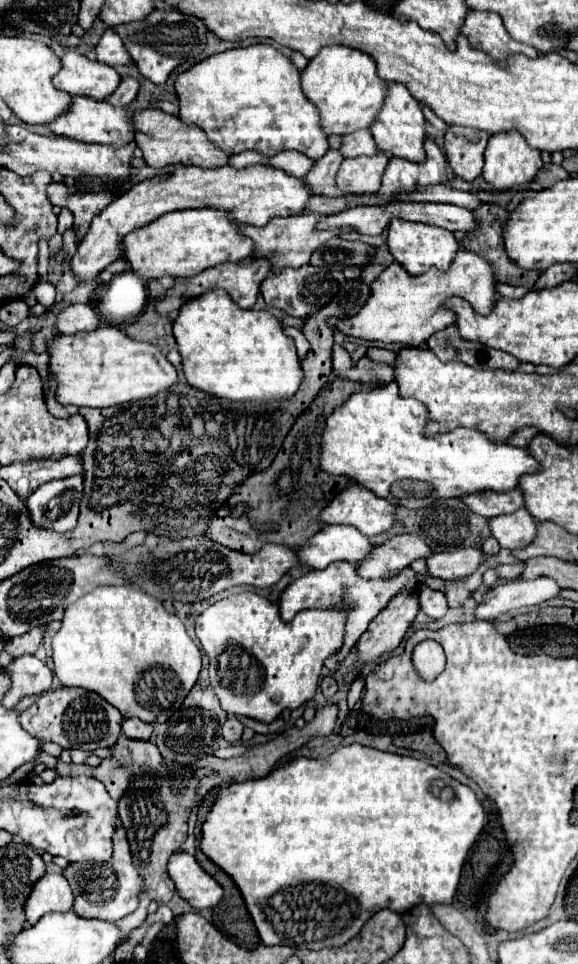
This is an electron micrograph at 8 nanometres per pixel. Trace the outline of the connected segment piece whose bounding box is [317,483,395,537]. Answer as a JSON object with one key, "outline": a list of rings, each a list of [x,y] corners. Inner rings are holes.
{"outline":[[[357,483],[349,485],[349,489],[341,489],[341,493],[333,497],[333,503],[329,503],[317,517],[317,521],[323,525],[353,525],[367,537],[389,531],[393,519],[395,507]]]}

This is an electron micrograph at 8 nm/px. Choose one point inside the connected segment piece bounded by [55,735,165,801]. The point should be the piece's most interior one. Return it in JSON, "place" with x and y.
{"place":[130,758]}

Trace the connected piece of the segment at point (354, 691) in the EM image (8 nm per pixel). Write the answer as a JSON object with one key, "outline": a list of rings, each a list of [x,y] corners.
{"outline":[[[359,675],[359,677],[357,677],[357,679],[351,683],[349,693],[347,693],[347,703],[349,703],[349,709],[353,709],[353,705],[359,701],[363,687],[365,687],[365,679]]]}

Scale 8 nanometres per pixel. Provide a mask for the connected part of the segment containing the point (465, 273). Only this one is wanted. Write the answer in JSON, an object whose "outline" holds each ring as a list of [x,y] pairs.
{"outline":[[[463,249],[455,255],[449,271],[429,269],[427,273],[413,277],[399,263],[391,263],[371,283],[371,297],[361,307],[361,311],[349,319],[331,317],[329,325],[333,325],[337,331],[345,333],[347,337],[355,337],[355,339],[403,343],[409,347],[421,347],[423,343],[427,343],[427,339],[433,333],[455,323],[455,319],[453,319],[455,315],[441,307],[445,303],[445,299],[463,297],[465,301],[471,303],[471,307],[477,313],[487,315],[491,311],[493,303],[499,299],[495,285],[497,285],[497,279],[493,275],[493,267],[479,255],[463,251]]]}

